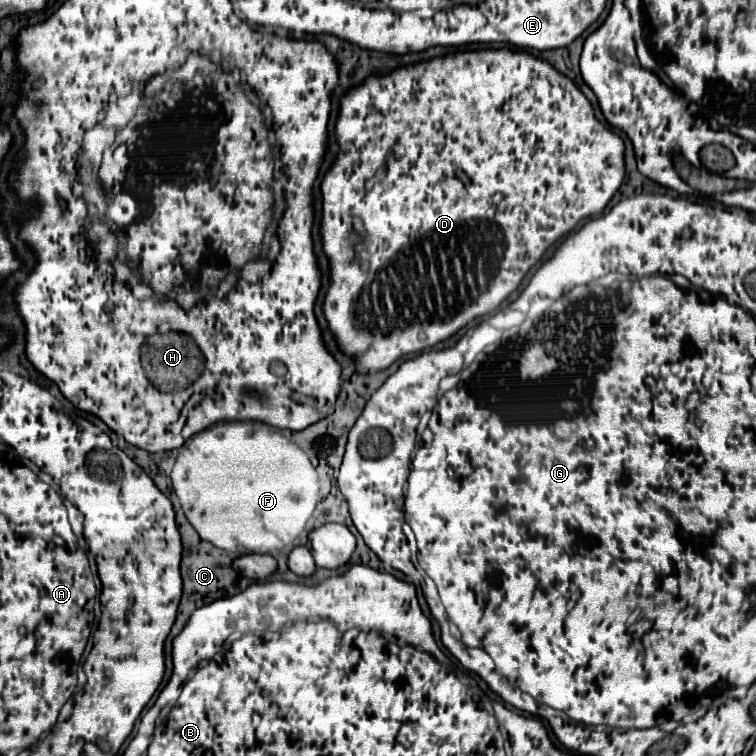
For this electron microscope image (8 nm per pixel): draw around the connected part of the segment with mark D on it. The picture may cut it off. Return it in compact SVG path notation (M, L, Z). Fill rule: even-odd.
M462 52L432 58L416 66L398 68L384 78L368 78L362 86L350 90L342 98L340 116L336 122L336 138L340 154L336 164L322 180L322 242L324 252L332 264L332 282L326 294L324 314L340 349L356 358L358 372L384 370L404 354L416 354L432 348L456 334L476 316L484 316L496 310L520 286L526 272L554 242L574 230L580 220L600 214L606 208L624 180L622 138L594 118L592 104L570 78L556 72L548 62L536 60L526 52ZM368 304L374 304L374 312L368 312Z

